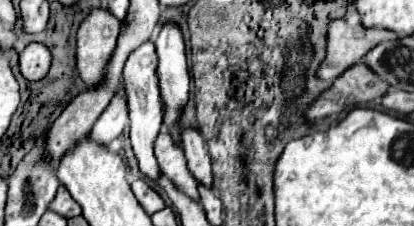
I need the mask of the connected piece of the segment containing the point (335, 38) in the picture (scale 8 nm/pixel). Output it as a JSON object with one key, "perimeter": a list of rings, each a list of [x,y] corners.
{"perimeter":[[[332,20],[328,24],[326,38],[326,60],[318,66],[318,78],[332,82],[346,68],[360,62],[370,48],[378,42],[398,38],[394,32],[384,28],[352,28],[346,20]]]}

